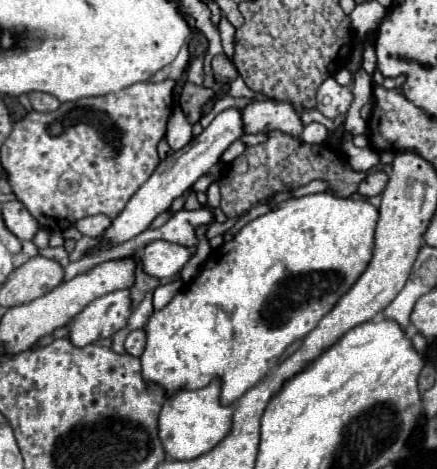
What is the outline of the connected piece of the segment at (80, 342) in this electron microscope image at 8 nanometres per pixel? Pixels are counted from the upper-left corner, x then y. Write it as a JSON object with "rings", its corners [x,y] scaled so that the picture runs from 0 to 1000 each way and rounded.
{"rings":[[[268,618],[227,631],[153,691],[153,725],[172,742],[195,742],[213,729],[249,721],[268,704],[286,699],[300,670],[295,648],[295,618]]]}

